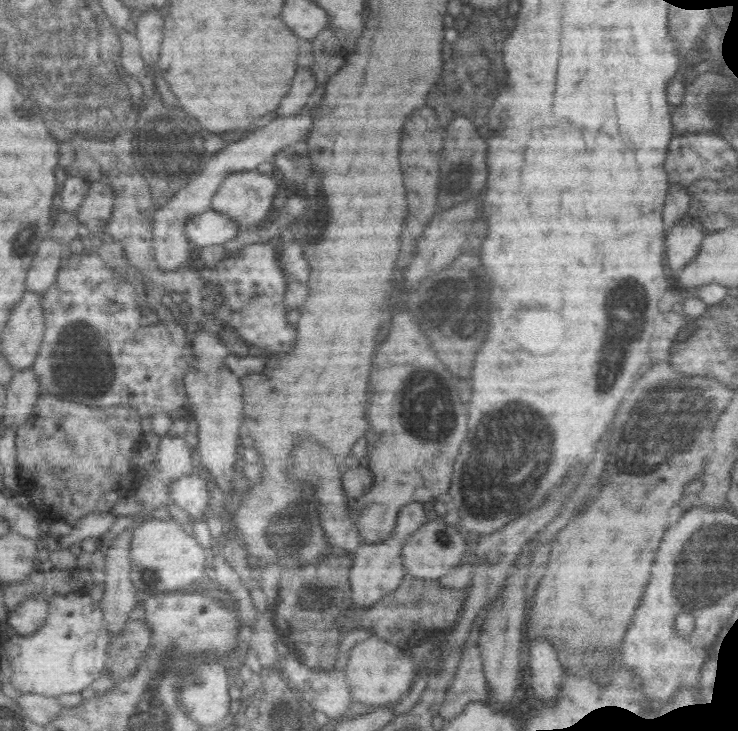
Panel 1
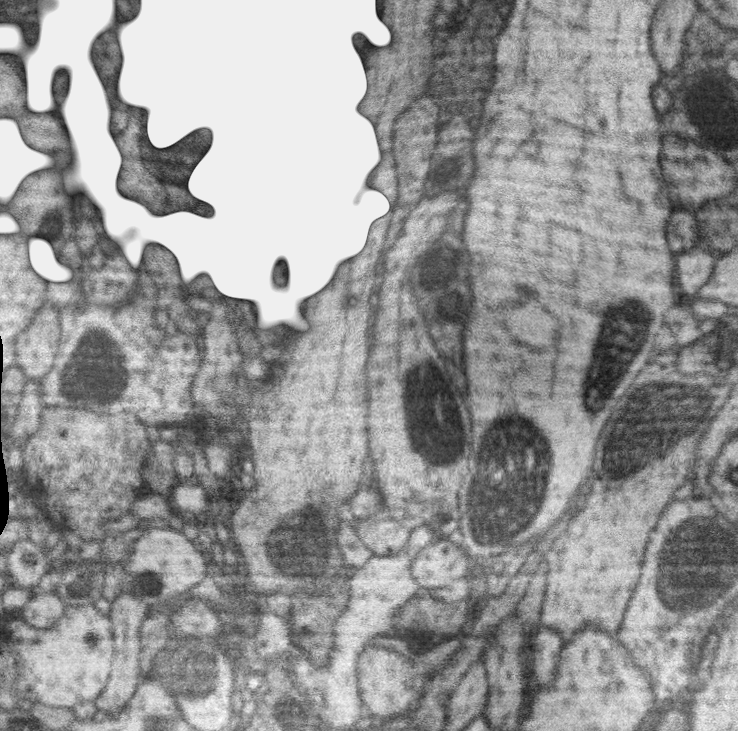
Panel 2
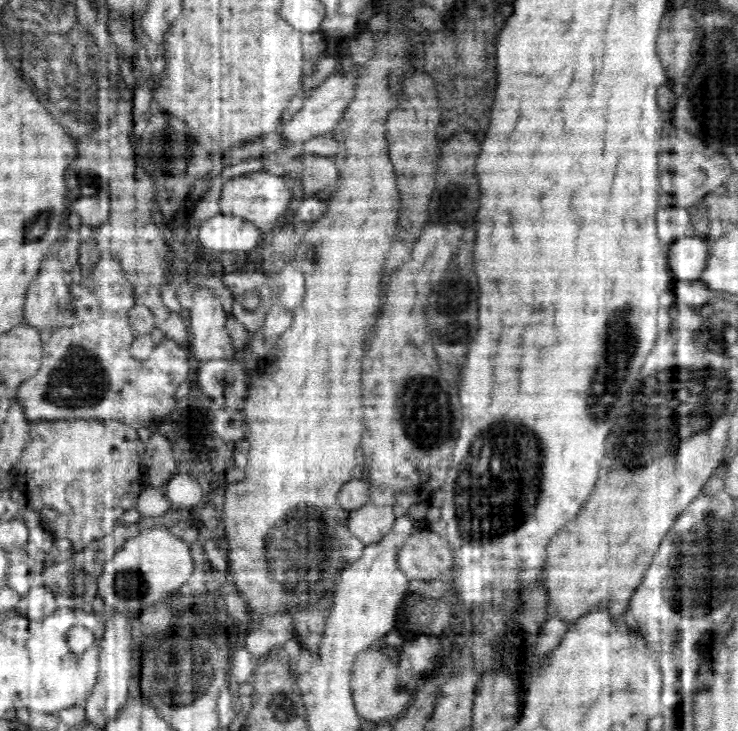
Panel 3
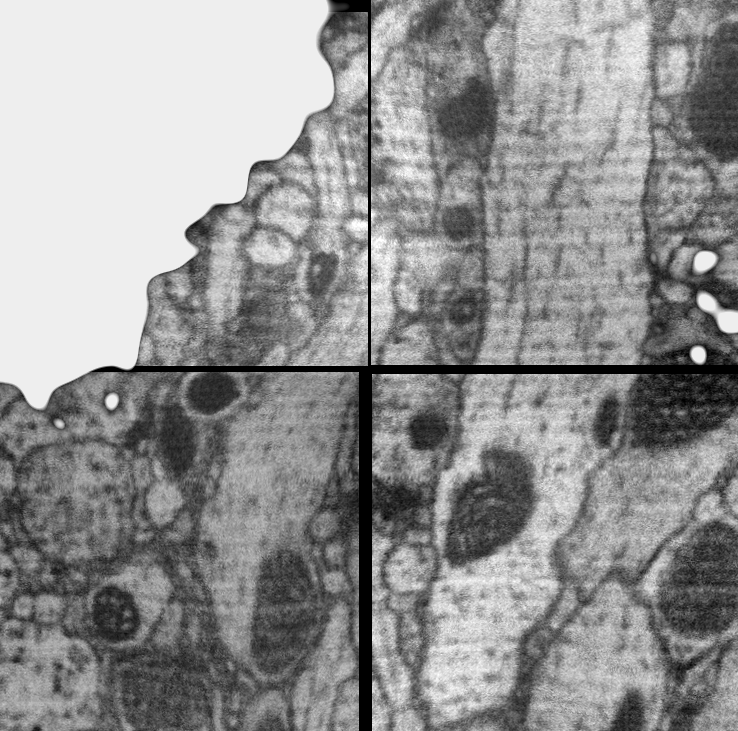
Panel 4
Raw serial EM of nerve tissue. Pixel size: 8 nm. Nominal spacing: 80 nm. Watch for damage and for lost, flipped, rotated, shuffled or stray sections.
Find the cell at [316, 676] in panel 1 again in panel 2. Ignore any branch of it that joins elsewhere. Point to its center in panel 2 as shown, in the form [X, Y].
[385, 585]

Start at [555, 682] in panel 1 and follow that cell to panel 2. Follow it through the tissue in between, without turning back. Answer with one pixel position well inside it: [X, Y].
[547, 647]

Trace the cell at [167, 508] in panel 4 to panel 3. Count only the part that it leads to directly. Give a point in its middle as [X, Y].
[185, 493]

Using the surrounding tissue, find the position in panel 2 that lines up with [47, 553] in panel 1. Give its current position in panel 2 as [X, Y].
[57, 554]

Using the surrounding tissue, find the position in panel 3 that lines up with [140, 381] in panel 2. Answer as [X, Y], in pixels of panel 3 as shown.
[127, 379]

